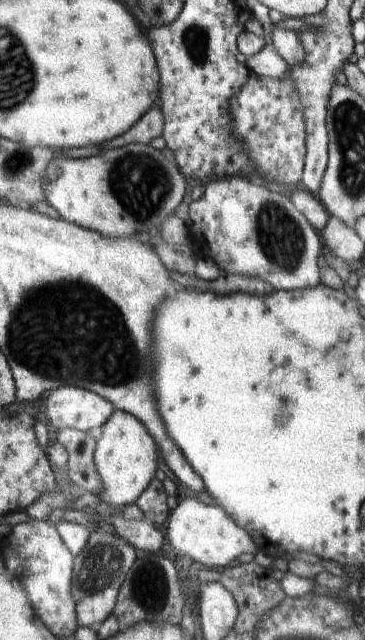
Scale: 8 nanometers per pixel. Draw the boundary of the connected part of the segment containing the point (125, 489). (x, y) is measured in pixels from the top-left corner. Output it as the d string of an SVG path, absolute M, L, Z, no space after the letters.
M114 409L112 416L102 427L102 435L98 443L95 443L93 452L93 463L101 482L100 490L94 492L96 497L102 503L110 504L110 508L123 509L134 504L155 479L157 450L155 442L138 419Z

